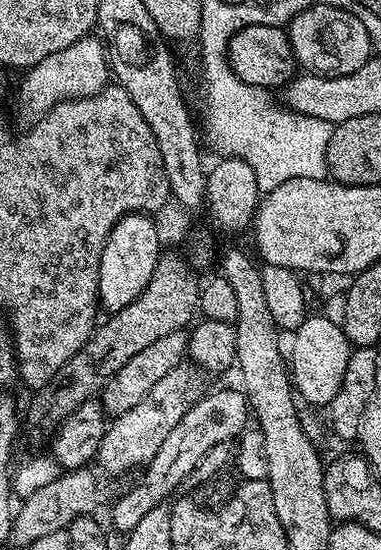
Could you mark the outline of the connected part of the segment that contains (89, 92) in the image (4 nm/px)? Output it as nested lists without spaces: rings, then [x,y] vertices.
[[[87,36],[76,40],[60,52],[44,56],[44,60],[29,67],[23,74],[26,75],[18,86],[18,102],[24,113],[41,116],[47,114],[58,102],[64,102],[68,98],[87,98],[103,90],[111,81],[112,67],[103,39]]]

